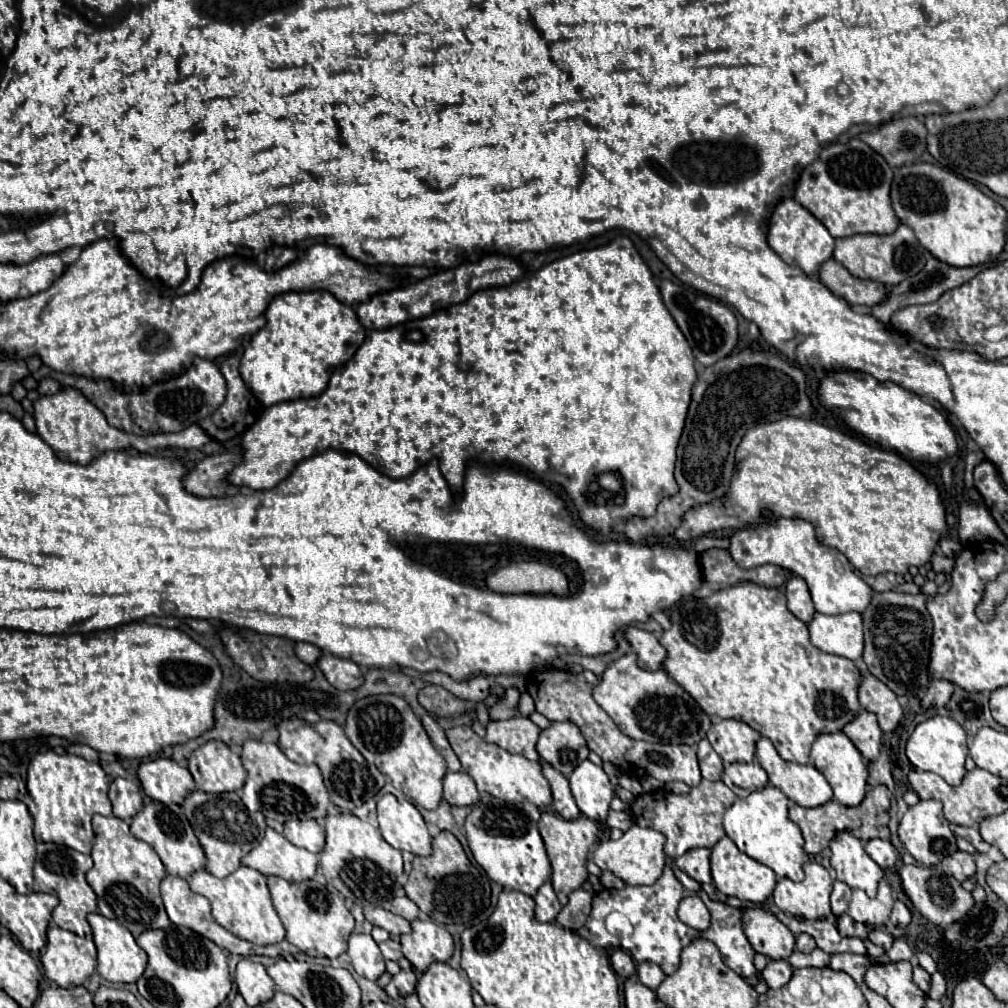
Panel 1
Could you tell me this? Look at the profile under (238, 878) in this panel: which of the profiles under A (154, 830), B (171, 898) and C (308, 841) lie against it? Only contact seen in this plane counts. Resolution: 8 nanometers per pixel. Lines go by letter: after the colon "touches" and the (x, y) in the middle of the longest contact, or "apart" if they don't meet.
A: touches (196, 870)
B: touches (220, 924)
C: apart

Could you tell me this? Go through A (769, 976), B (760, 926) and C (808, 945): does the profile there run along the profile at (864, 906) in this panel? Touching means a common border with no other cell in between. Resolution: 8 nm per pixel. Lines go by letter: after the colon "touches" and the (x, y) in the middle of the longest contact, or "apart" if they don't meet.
A: apart
B: apart
C: apart

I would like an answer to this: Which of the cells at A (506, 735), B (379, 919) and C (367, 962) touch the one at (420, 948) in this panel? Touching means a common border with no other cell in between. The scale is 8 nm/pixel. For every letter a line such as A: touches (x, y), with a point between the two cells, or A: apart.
A: apart
B: touches (407, 932)
C: apart

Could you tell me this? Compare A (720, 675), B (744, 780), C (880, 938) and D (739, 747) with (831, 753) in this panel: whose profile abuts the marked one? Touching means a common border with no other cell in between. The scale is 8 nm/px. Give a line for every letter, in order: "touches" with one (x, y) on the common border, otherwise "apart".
A: touches (816, 739)
B: apart
C: apart
D: apart

